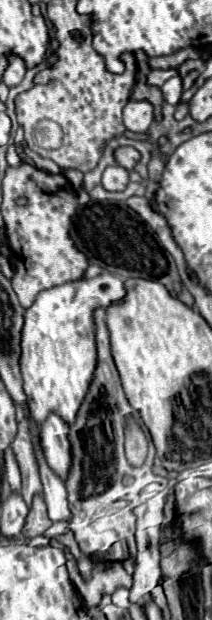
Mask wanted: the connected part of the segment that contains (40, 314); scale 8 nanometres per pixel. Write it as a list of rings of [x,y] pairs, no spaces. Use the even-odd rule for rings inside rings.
[[[102,272],[96,278],[74,280],[44,290],[24,314],[22,328],[22,378],[30,400],[30,418],[40,424],[48,414],[58,412],[70,426],[94,380],[96,370],[96,322],[94,310],[122,302],[124,280]]]

